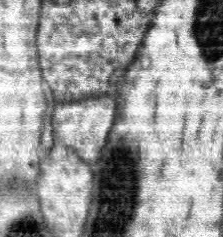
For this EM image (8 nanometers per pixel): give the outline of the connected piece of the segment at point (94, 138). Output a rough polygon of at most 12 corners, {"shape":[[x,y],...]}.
{"shape":[[115,97],[56,102],[56,142],[93,166],[116,115]]}

